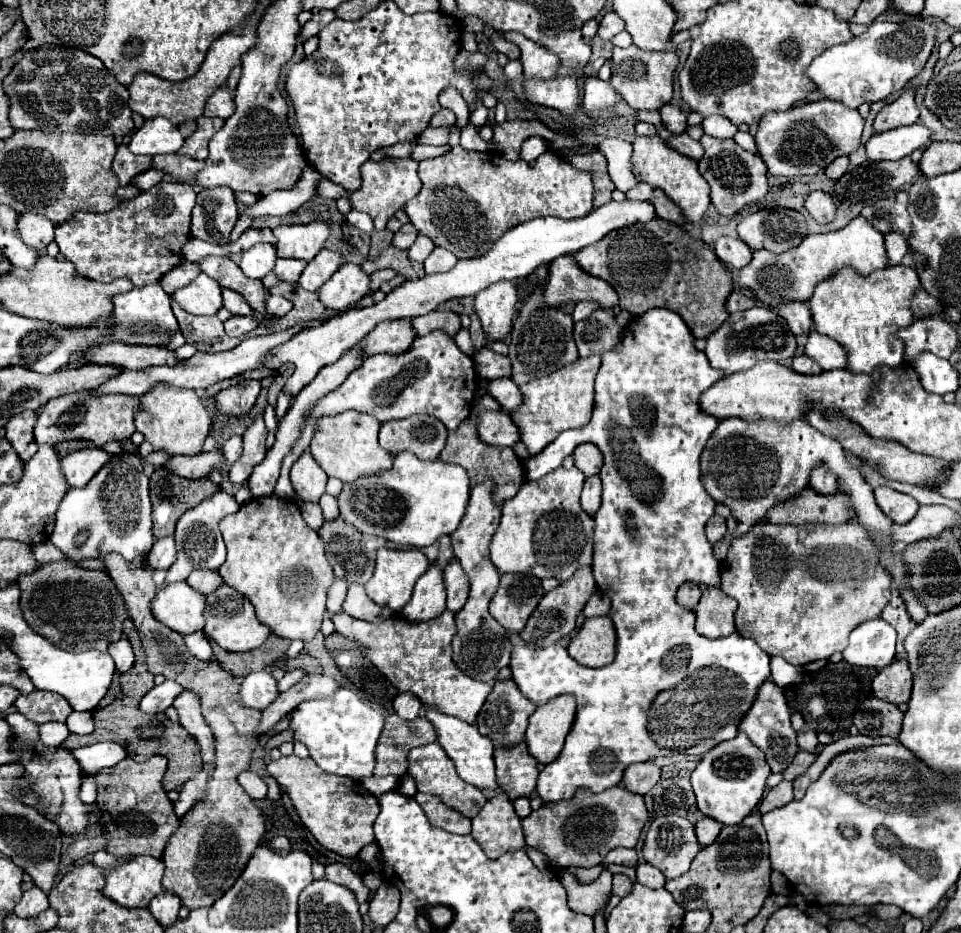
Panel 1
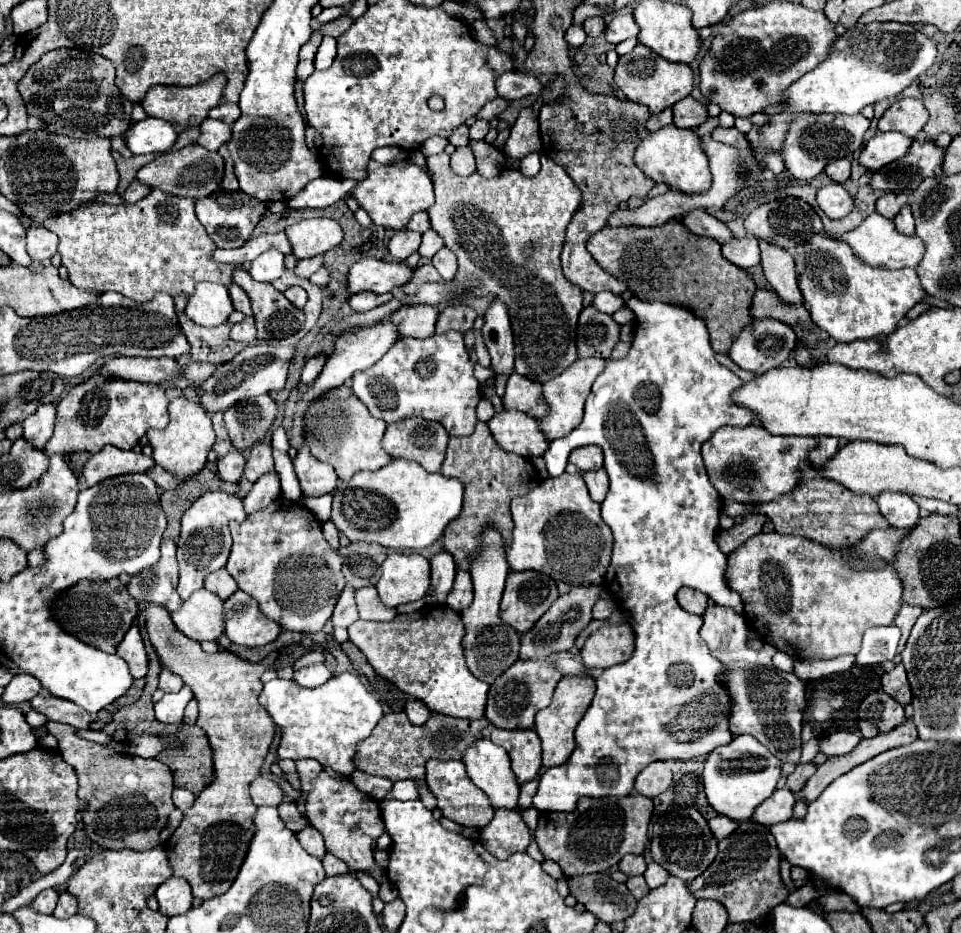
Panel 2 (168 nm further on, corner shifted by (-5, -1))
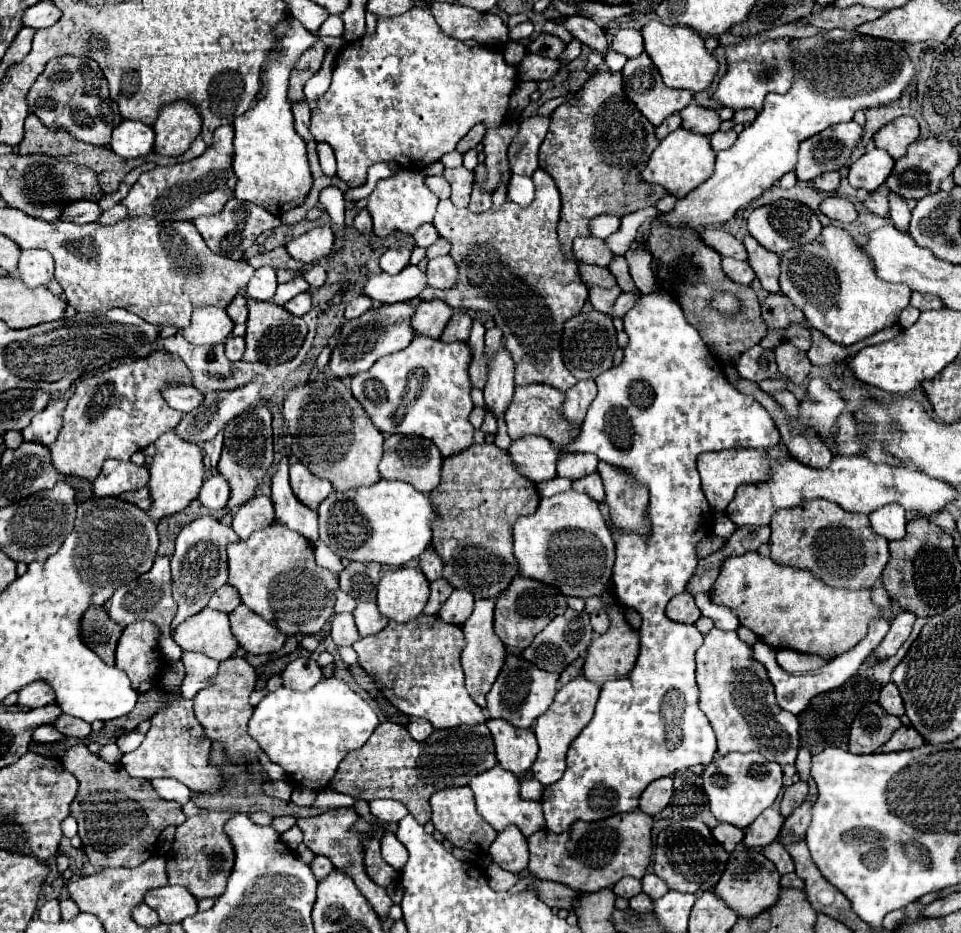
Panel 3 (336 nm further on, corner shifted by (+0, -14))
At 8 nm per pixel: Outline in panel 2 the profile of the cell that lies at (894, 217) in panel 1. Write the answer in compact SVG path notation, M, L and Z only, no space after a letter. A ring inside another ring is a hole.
M885 193L877 199L877 213L881 213L887 219L893 219L903 205L907 205L905 193Z

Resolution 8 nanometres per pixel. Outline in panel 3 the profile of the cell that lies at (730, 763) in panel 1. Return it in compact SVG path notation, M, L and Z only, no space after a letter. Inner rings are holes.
M732 752L714 758L704 768L704 790L710 800L710 810L720 822L728 822L738 828L748 828L766 808L770 808L782 788L782 766L766 760L758 752Z

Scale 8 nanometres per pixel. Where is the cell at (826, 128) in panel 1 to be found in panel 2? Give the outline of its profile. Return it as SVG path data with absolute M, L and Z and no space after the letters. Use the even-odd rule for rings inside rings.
M801 113L793 119L787 129L781 157L785 161L785 169L801 181L811 181L817 177L829 161L851 157L857 149L863 147L865 131L869 129L869 119L859 115L817 115L817 113Z

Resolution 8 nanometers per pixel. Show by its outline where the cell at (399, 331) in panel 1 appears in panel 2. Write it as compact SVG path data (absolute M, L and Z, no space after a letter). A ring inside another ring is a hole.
M413 305L403 307L391 315L391 323L397 327L399 337L431 337L435 333L435 321L439 315L439 307L429 305Z

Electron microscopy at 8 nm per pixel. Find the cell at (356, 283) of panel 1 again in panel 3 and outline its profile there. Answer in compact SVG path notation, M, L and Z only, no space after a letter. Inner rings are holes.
M408 264L400 274L392 276L386 272L372 274L364 286L364 294L372 300L394 304L394 302L408 302L420 296L420 292L426 288L426 274L414 266Z

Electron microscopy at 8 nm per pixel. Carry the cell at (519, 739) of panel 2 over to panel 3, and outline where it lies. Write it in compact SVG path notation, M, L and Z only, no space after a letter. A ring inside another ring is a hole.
M486 720L496 744L496 756L502 768L516 776L522 776L536 760L538 742L534 730L514 730L514 726L502 720Z

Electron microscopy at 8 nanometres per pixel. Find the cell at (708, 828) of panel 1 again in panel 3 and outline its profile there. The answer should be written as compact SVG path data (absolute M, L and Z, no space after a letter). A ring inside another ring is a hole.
M718 824L718 826L712 830L712 834L714 834L714 838L716 838L728 852L732 852L732 850L736 848L736 844L742 842L742 838L744 838L744 830L734 828L732 824Z

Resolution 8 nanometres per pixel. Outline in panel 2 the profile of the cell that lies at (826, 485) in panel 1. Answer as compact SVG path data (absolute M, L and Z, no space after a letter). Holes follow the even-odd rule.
M823 437L821 443L809 453L809 463L817 469L817 471L823 471L823 465L835 457L837 453L837 437Z

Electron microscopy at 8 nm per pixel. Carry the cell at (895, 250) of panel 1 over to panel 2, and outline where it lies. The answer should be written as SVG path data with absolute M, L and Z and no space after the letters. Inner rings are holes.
M905 205L897 215L895 215L895 227L899 229L899 233L903 235L915 235L915 223L913 223L913 215L911 215L911 207Z

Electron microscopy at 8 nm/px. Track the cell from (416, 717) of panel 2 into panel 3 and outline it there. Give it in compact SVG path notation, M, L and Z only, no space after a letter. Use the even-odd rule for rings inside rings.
M416 718L416 720L412 720L410 722L410 726L408 726L408 732L410 732L410 736L414 738L414 740L418 740L418 742L422 742L422 740L426 740L430 734L432 734L432 724L428 722L428 720L420 720L420 718Z

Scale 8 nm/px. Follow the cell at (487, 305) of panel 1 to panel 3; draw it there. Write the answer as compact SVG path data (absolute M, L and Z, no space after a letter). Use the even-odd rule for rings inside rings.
M502 348L492 360L490 360L490 372L488 382L484 388L484 400L486 410L492 412L496 418L502 418L508 410L514 394L514 362Z

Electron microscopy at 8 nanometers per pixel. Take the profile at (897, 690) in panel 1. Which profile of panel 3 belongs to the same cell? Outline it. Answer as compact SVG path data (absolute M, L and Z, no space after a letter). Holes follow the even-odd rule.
M888 682L882 692L880 692L880 706L888 712L888 714L894 714L894 716L904 716L904 704L902 704L902 698L900 698L900 692L896 688L894 682Z

